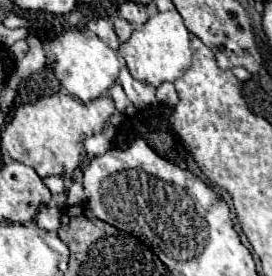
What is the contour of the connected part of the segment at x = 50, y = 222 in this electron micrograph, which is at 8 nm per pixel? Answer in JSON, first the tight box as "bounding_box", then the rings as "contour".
{"bounding_box":[38,207,62,231],"contour":[[[42,207],[38,211],[38,227],[40,229],[46,229],[46,231],[56,231],[60,227],[60,217],[62,217],[62,211],[58,207]]]}

